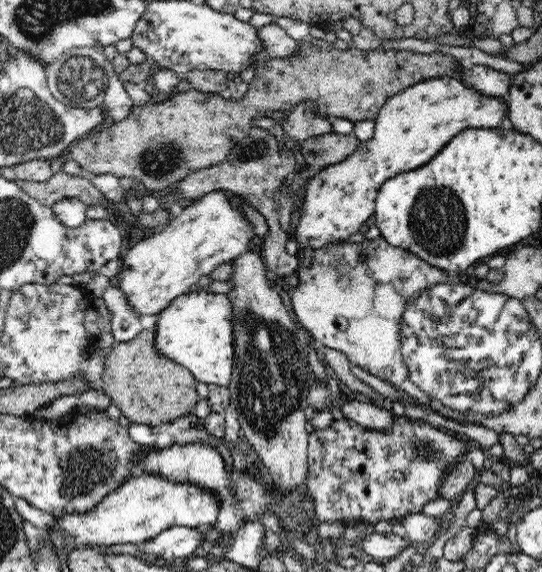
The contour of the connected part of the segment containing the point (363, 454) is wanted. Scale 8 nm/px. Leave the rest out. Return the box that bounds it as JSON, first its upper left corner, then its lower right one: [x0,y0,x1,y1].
[306,415,467,525]

